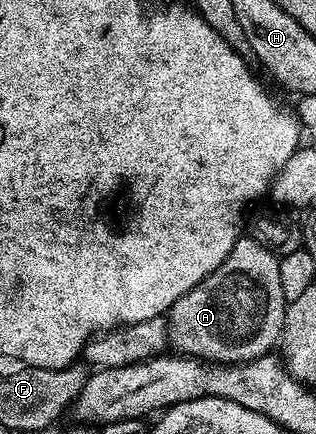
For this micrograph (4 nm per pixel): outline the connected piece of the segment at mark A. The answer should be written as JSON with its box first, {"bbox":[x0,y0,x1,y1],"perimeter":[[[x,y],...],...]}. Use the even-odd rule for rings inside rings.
{"bbox":[169,235,287,365],"perimeter":[[[248,235],[238,237],[235,247],[231,247],[231,255],[227,255],[227,259],[223,259],[223,263],[215,267],[215,271],[208,273],[199,284],[191,287],[191,291],[187,291],[169,308],[169,345],[182,355],[199,357],[203,361],[222,365],[238,365],[241,361],[272,354],[281,339],[287,304],[279,267],[278,254],[263,247],[263,243],[255,243],[255,239]]]}

